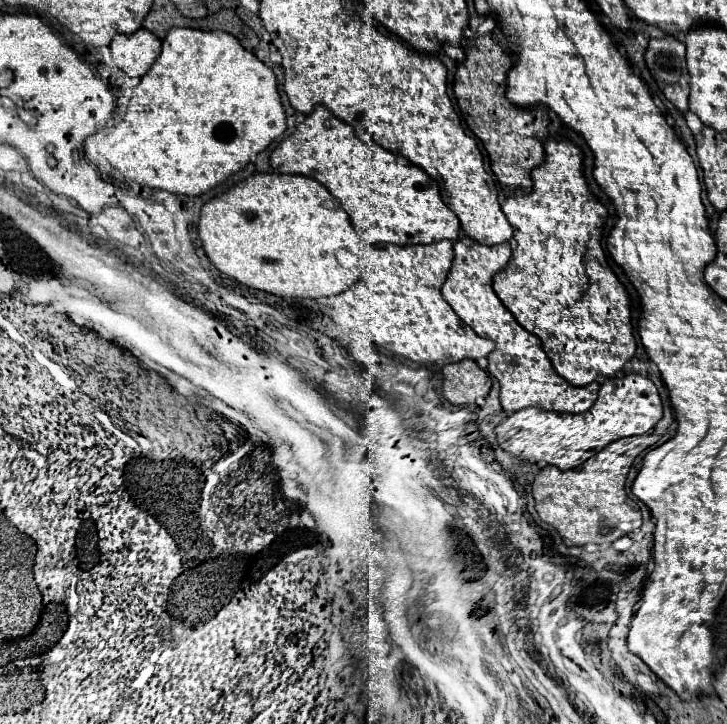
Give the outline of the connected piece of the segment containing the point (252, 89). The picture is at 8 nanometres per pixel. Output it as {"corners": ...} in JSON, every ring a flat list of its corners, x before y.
{"corners":[[172,28,162,42,162,54,134,88,124,120,106,132,98,144,98,152,126,178,142,186,198,196,242,170,284,132,286,114,276,76,264,62,242,48,228,32]]}

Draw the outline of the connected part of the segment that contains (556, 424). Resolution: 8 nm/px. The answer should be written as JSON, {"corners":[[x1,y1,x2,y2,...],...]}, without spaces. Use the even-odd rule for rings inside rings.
{"corners":[[630,372,604,380,604,384,600,386,598,400,584,414,524,408,496,426,496,438,502,450,518,458,526,458,532,462,544,460,546,464,558,466,560,470,570,470,586,462,590,456,594,456,598,450,602,450,614,440,634,434,646,434,656,426,660,418,662,402,654,382,648,376]]}

